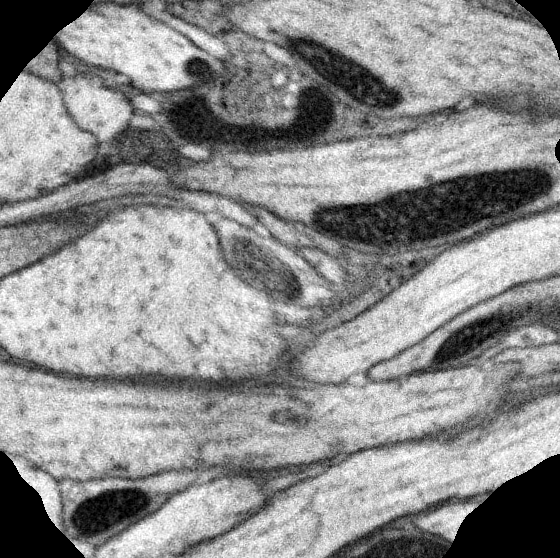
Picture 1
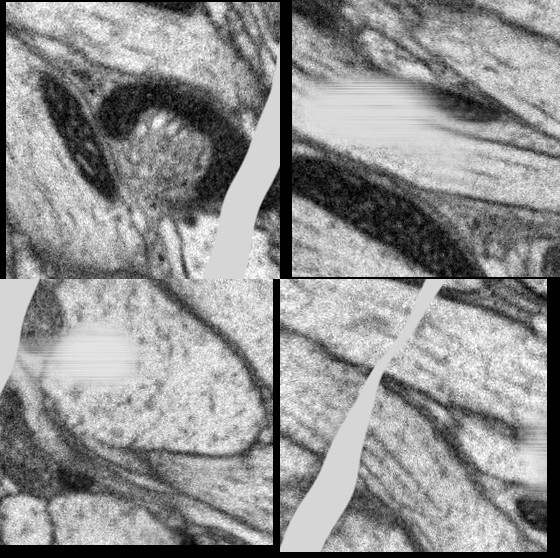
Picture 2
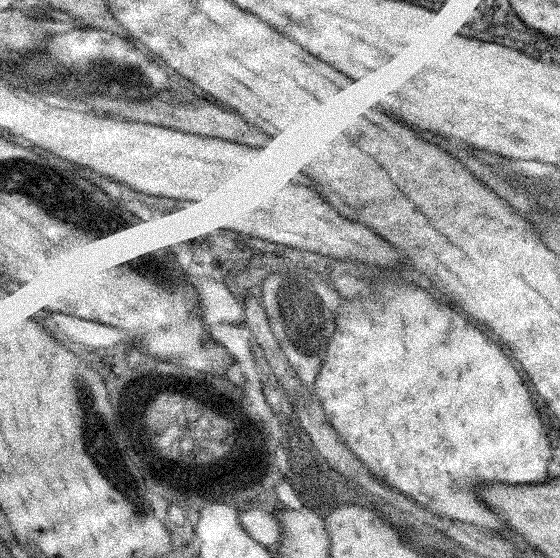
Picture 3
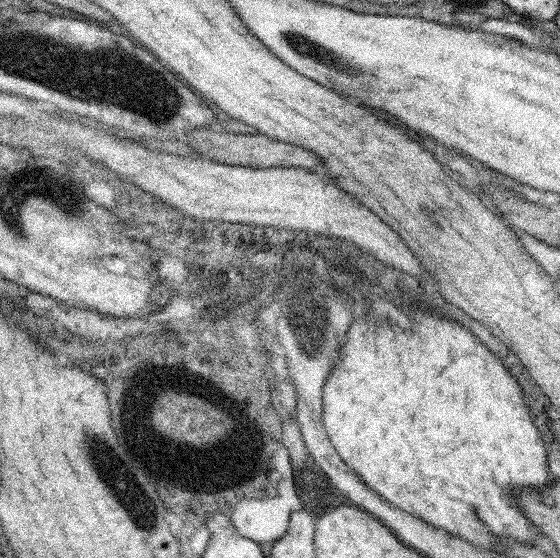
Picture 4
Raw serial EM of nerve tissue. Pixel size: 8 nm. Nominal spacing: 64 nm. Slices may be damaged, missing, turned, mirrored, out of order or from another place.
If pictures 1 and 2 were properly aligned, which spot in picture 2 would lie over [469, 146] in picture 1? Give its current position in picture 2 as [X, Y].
[337, 252]

